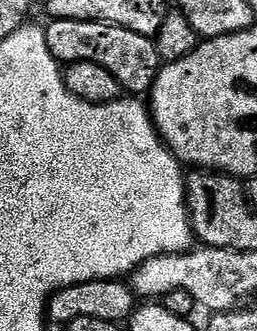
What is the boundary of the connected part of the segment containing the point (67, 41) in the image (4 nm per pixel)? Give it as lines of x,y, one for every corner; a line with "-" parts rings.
50,19
48,23
45,28
47,46
62,65
91,62
103,66
129,94
145,94
152,89
157,80
157,73
163,67
154,37
144,36
118,24
102,24
100,20

